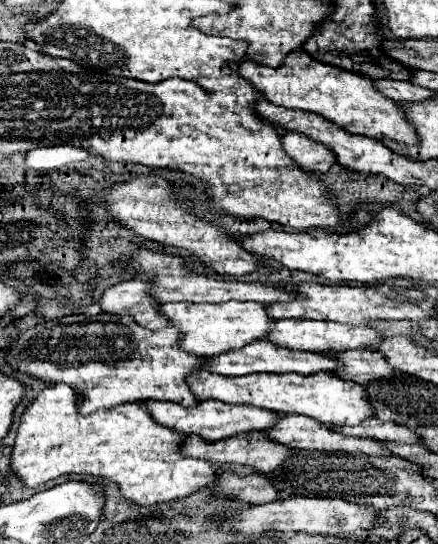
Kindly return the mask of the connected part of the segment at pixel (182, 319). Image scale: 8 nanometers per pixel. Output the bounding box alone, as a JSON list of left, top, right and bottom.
[162,301,272,357]

